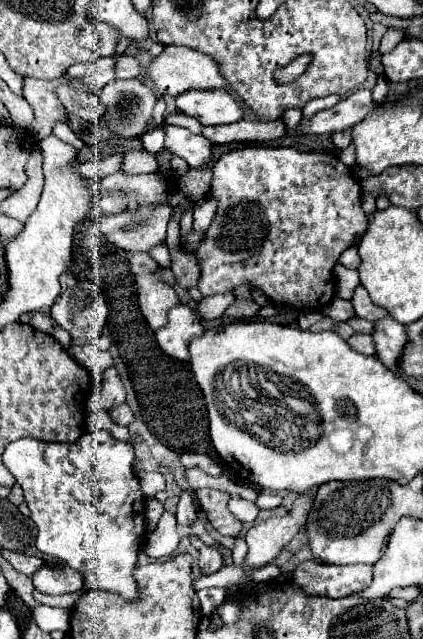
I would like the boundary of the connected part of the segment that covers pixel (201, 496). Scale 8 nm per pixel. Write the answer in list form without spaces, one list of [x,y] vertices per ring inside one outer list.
[[[196,489],[194,491],[202,511],[206,513],[210,525],[230,537],[238,537],[242,531],[242,521],[238,521],[230,511],[228,511],[228,499],[230,495],[218,489]]]

